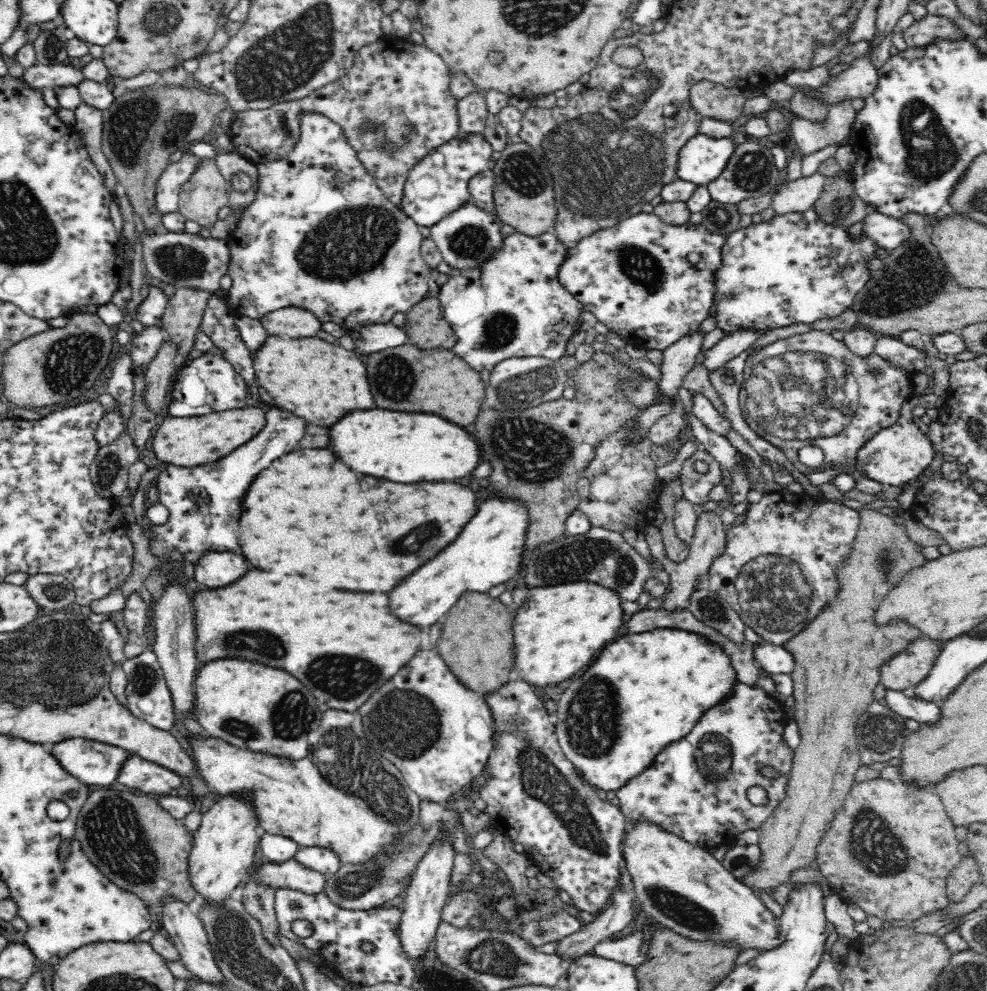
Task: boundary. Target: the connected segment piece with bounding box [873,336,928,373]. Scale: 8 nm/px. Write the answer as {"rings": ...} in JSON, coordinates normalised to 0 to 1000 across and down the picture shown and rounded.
{"rings":[[[890,339],[884,355],[895,359],[908,369],[932,376],[940,367],[938,358],[926,350],[914,346],[911,341]]]}

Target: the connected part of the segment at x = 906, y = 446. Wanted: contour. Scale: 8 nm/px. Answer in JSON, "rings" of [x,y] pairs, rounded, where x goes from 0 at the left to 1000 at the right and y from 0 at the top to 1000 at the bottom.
{"rings":[[[926,399],[915,408],[912,424],[904,432],[892,434],[889,440],[886,440],[869,458],[869,472],[859,473],[858,476],[869,479],[871,476],[877,476],[882,487],[900,488],[902,490],[914,491],[922,484],[928,484],[936,474],[942,472],[947,463],[947,452],[944,445],[940,443],[939,438],[932,435],[932,432],[925,426],[924,412],[930,410],[931,401]]]}

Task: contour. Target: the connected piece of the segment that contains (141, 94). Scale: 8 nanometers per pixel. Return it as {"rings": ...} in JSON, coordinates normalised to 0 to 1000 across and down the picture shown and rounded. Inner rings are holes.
{"rings":[[[193,83],[188,89],[161,84],[130,93],[104,111],[103,149],[123,195],[127,195],[137,214],[142,231],[149,237],[170,236],[164,215],[158,210],[157,190],[165,171],[178,151],[187,152],[197,143],[212,139],[219,117],[235,110],[227,96],[209,92]]]}

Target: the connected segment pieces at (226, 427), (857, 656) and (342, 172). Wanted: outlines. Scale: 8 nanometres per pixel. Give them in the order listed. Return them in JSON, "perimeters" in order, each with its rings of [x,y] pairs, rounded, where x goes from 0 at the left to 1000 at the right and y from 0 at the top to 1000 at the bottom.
{"perimeters":[[[[253,409],[247,412],[213,416],[207,420],[170,420],[166,424],[161,424],[161,430],[154,444],[154,454],[159,459],[160,466],[196,472],[220,466],[255,442],[259,442],[263,436],[267,436],[270,416],[263,411]]],[[[873,511],[869,517],[871,527],[863,561],[848,577],[852,587],[849,601],[813,638],[793,651],[804,663],[804,674],[800,682],[804,691],[802,702],[805,710],[800,716],[800,723],[807,729],[811,749],[804,757],[802,775],[796,785],[796,803],[768,837],[770,870],[764,878],[749,887],[764,898],[772,898],[772,901],[778,898],[774,902],[781,903],[784,896],[802,891],[800,888],[806,884],[806,880],[818,876],[827,868],[830,852],[840,831],[853,815],[863,792],[867,790],[867,780],[874,772],[866,735],[871,721],[875,720],[883,708],[888,708],[886,694],[893,688],[893,674],[900,665],[913,659],[924,646],[934,642],[934,639],[916,627],[906,627],[898,632],[888,631],[887,618],[900,597],[908,593],[920,577],[937,569],[935,551],[919,540],[911,524],[893,518],[892,514]]],[[[306,111],[302,115],[302,125],[303,140],[290,159],[265,163],[260,166],[263,190],[261,190],[258,203],[245,214],[239,231],[229,242],[234,256],[230,274],[235,282],[235,288],[229,294],[228,306],[233,314],[233,318],[263,323],[267,318],[285,311],[300,310],[316,316],[326,327],[329,325],[339,325],[350,333],[357,333],[365,328],[393,327],[401,315],[410,317],[420,307],[432,301],[434,283],[436,283],[438,270],[430,262],[429,255],[427,254],[431,240],[428,239],[425,228],[419,225],[416,218],[411,216],[405,207],[399,206],[392,201],[392,198],[386,193],[379,179],[375,178],[372,170],[365,163],[361,150],[353,145],[351,136],[341,123],[323,113],[310,113]]]]}

